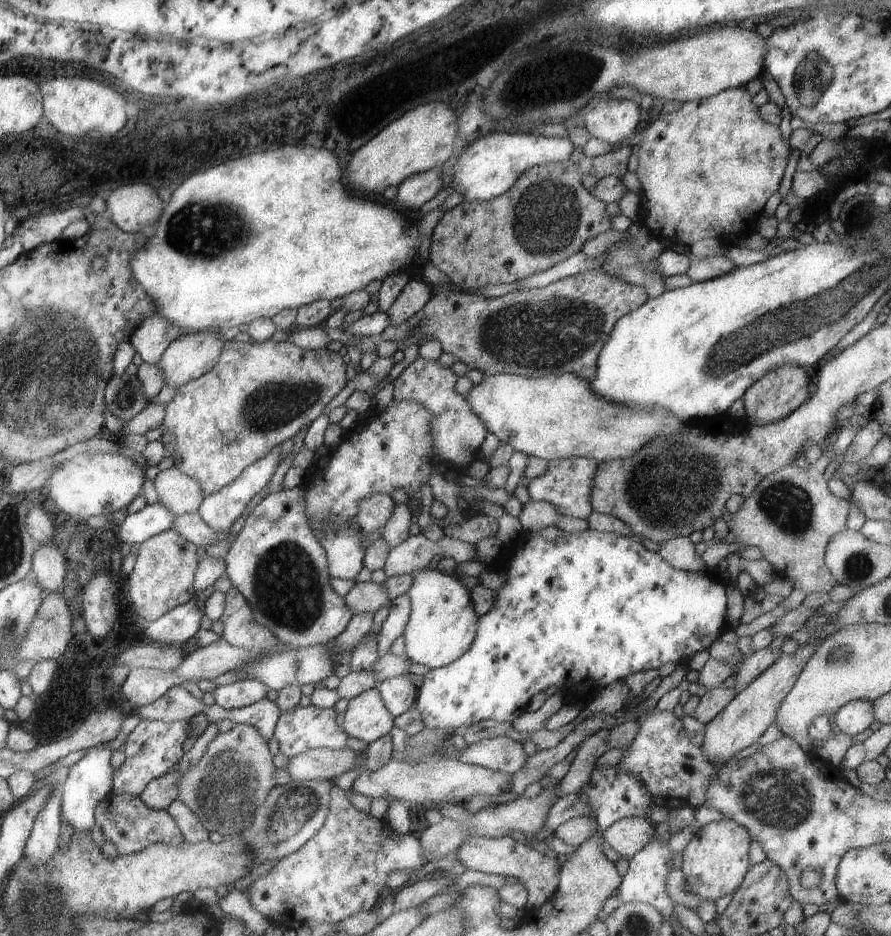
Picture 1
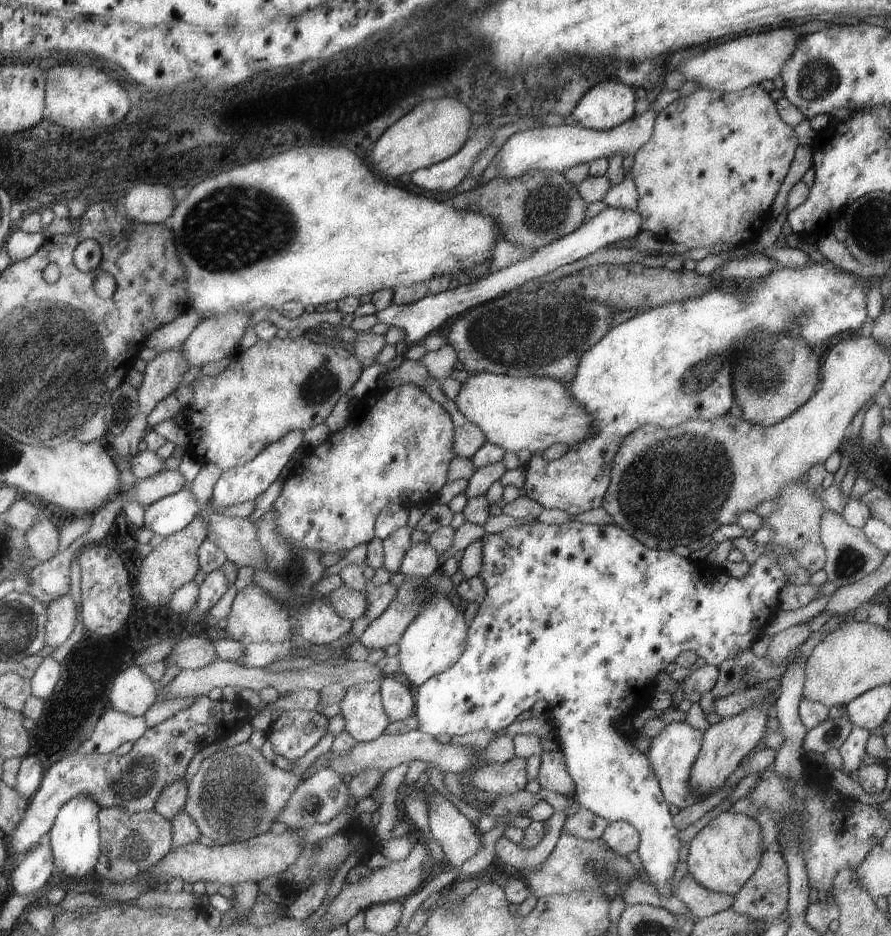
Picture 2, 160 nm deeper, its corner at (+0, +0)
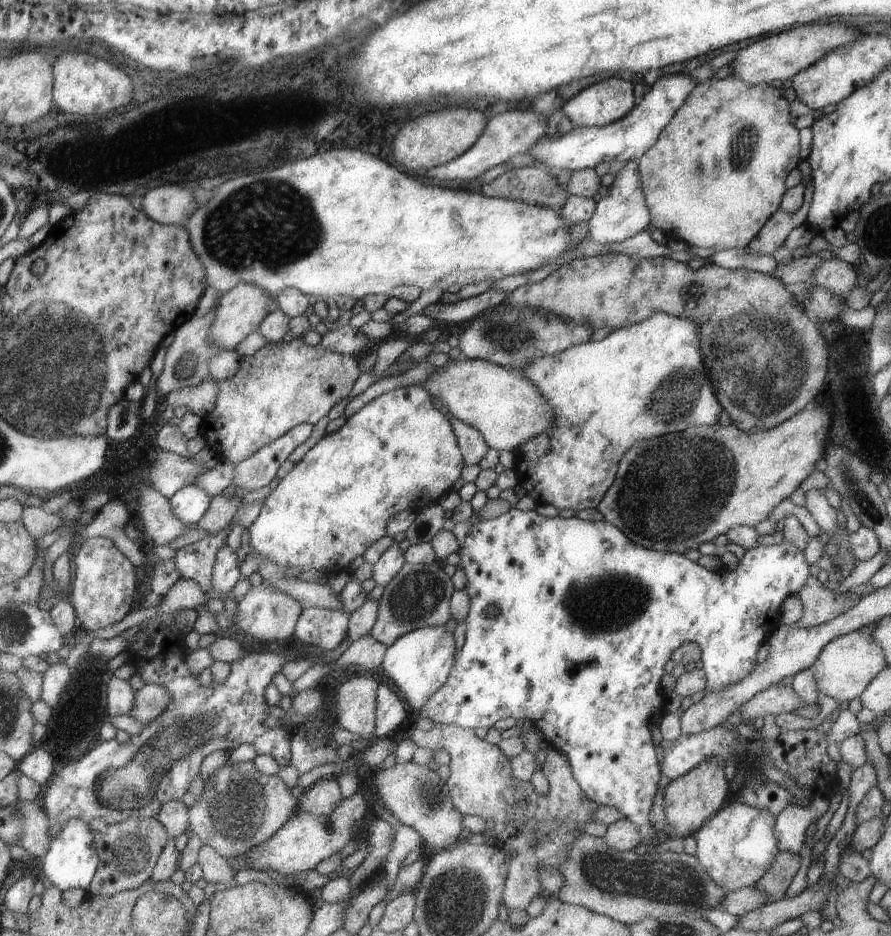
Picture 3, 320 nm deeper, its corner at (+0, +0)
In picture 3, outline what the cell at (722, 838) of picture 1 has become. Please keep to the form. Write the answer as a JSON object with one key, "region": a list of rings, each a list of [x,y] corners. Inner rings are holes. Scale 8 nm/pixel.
{"region":[[[729,799],[705,824],[694,832],[695,858],[711,880],[728,891],[753,887],[779,852],[774,835],[776,817],[767,809],[749,806]]]}

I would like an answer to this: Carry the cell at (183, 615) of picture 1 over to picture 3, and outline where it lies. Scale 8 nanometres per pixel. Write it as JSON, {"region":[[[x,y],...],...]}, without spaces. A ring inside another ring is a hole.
{"region":[[[225,543],[215,553],[212,568],[212,590],[225,593],[233,587],[239,576],[239,562],[237,556]]]}

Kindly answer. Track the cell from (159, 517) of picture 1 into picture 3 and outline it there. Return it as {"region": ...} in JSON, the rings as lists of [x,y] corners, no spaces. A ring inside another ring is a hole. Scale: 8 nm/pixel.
{"region":[[[191,483],[176,490],[168,501],[173,514],[181,522],[195,524],[208,509],[211,497],[199,485]]]}

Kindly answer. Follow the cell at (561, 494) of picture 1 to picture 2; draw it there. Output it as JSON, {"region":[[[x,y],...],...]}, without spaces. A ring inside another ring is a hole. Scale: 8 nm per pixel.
{"region":[[[827,260],[826,264],[820,264],[812,262],[802,269],[792,269],[787,267],[779,267],[774,271],[768,273],[766,277],[763,277],[763,282],[751,283],[743,282],[743,286],[732,287],[732,292],[728,293],[721,289],[711,289],[705,291],[700,297],[694,299],[687,299],[682,303],[669,303],[664,304],[660,307],[649,309],[645,312],[639,312],[635,317],[629,318],[625,322],[621,322],[614,328],[610,328],[599,342],[596,342],[593,346],[590,346],[581,356],[578,358],[576,371],[571,378],[566,378],[566,382],[563,383],[568,395],[581,406],[583,412],[587,413],[590,422],[590,430],[592,433],[581,439],[579,442],[573,443],[567,447],[567,451],[559,458],[554,460],[546,460],[541,455],[541,451],[535,451],[531,453],[529,460],[526,462],[524,469],[524,481],[523,487],[526,491],[526,496],[531,500],[538,502],[542,508],[558,508],[564,510],[569,518],[575,518],[576,515],[582,512],[591,510],[595,507],[601,507],[602,498],[607,490],[610,483],[610,470],[612,469],[612,462],[614,461],[615,453],[624,441],[623,437],[627,436],[630,432],[633,432],[636,428],[643,426],[643,424],[653,424],[653,426],[661,427],[662,429],[668,429],[675,424],[685,422],[689,419],[699,419],[702,421],[710,421],[718,416],[727,414],[727,410],[731,408],[733,404],[734,396],[732,395],[732,384],[730,379],[730,362],[732,361],[731,352],[734,351],[735,347],[741,347],[744,345],[742,342],[743,338],[751,337],[753,333],[766,333],[777,334],[787,333],[792,337],[804,338],[808,345],[815,350],[818,350],[821,346],[821,342],[830,336],[835,336],[839,332],[845,332],[845,330],[857,330],[866,317],[866,300],[863,291],[861,290],[860,284],[854,280],[858,277],[850,272],[838,270],[831,270],[831,262]]]}

